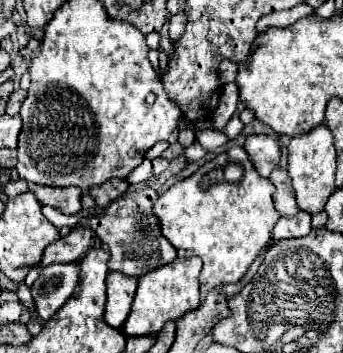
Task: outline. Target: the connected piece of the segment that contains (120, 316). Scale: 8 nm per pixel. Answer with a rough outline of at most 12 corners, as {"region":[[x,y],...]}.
{"region":[[108,273],[104,319],[120,329],[130,313],[138,279]]}

